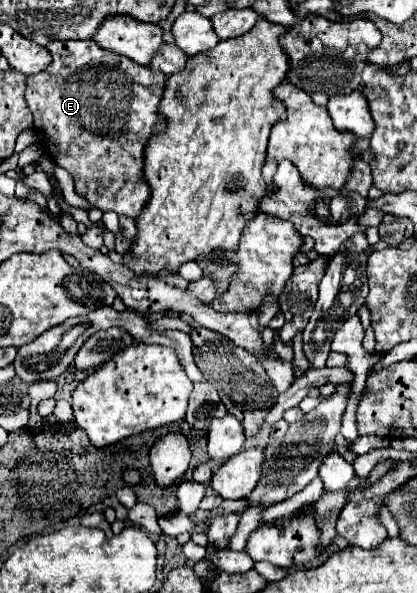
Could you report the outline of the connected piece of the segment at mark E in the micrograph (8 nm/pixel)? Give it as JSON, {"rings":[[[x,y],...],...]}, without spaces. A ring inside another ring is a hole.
{"rings":[[[76,39],[68,43],[52,41],[48,45],[52,55],[50,67],[30,75],[26,79],[26,101],[34,115],[34,129],[44,131],[42,149],[64,167],[76,183],[76,193],[88,199],[102,211],[114,211],[136,219],[150,201],[150,187],[144,179],[144,147],[148,139],[164,131],[166,121],[160,115],[160,99],[166,85],[162,73],[154,73],[150,67],[130,63],[124,55],[112,55],[112,51],[100,51],[90,39]]]}

